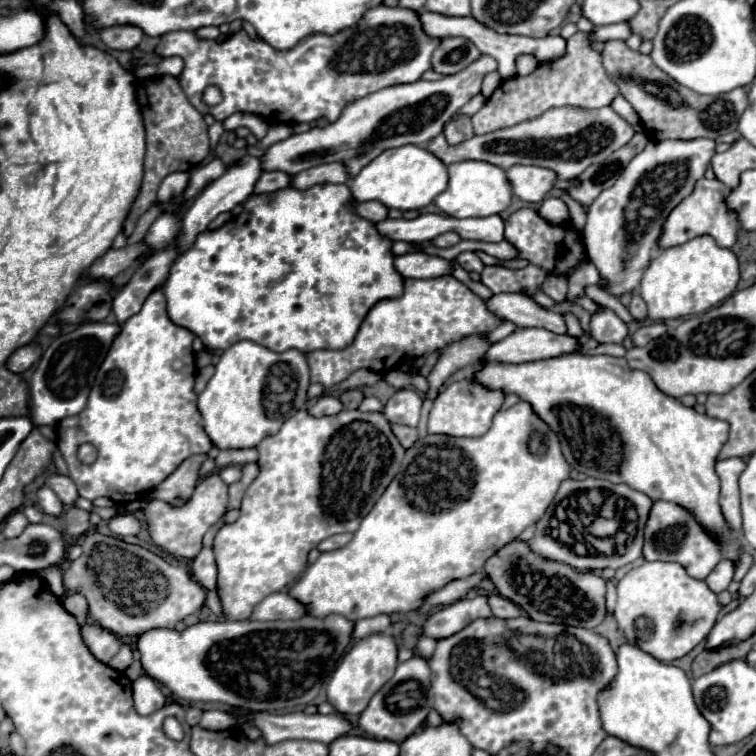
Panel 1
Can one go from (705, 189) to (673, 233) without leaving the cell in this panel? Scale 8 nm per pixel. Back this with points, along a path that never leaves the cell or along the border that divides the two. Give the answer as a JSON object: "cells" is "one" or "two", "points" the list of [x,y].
{"cells":"one","points":[[694,214]]}

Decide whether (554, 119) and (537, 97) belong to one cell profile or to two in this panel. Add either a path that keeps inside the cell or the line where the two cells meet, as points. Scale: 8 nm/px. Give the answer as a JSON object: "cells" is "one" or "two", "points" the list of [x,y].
{"cells":"two","points":[[494,131],[519,125],[524,121],[537,119],[540,115],[553,108],[572,106],[581,107],[582,109],[599,109],[607,106]]}

